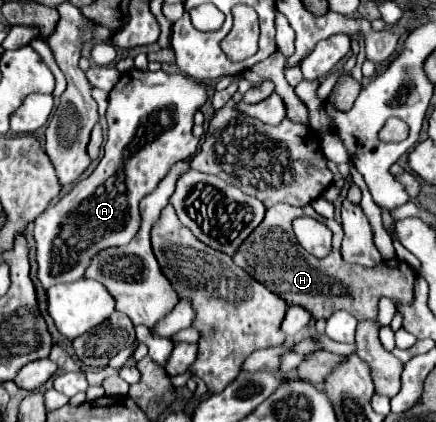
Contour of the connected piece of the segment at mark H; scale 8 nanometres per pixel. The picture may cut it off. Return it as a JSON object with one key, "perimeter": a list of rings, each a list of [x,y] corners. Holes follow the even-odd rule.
{"perimeter":[[[275,204],[273,208],[267,210],[265,220],[251,232],[247,242],[239,248],[239,254],[235,254],[233,262],[243,268],[249,276],[253,276],[257,282],[261,282],[267,290],[277,294],[287,302],[287,306],[301,306],[305,308],[313,320],[327,320],[333,312],[337,310],[347,310],[353,314],[359,322],[361,320],[373,320],[377,322],[377,302],[381,296],[391,298],[393,302],[401,300],[405,304],[413,302],[413,282],[415,282],[415,272],[411,270],[409,264],[393,258],[387,262],[381,262],[379,266],[373,268],[363,268],[363,266],[351,266],[343,262],[339,254],[343,230],[337,220],[327,220],[319,216],[311,204],[303,208],[287,206],[287,204]],[[297,216],[311,216],[319,222],[325,222],[331,232],[333,232],[333,252],[319,260],[311,256],[307,250],[299,246],[295,240],[295,234],[291,230],[291,220]]]}

